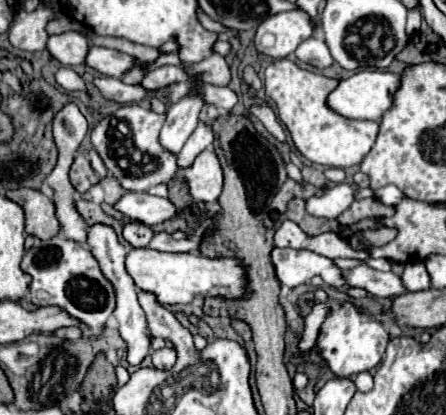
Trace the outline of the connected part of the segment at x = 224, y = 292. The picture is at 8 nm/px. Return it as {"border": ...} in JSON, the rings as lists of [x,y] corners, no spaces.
{"border":[[[148,247],[134,249],[126,257],[126,271],[134,279],[136,287],[140,287],[144,291],[152,291],[158,297],[158,301],[162,301],[164,305],[190,303],[198,295],[202,295],[202,297],[222,297],[222,299],[244,299],[246,293],[248,293],[246,271],[244,271],[240,259],[208,259],[208,257],[198,255],[198,251],[190,251],[190,253],[158,253],[158,251],[148,249]]]}

